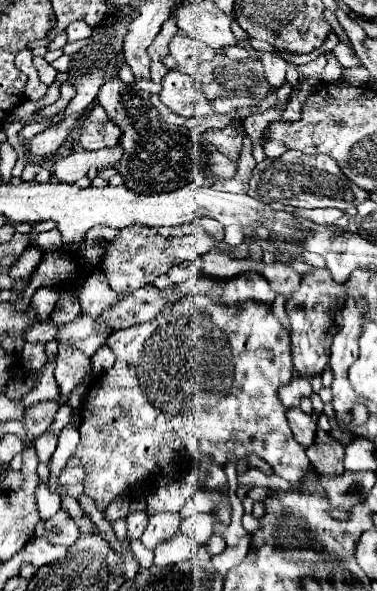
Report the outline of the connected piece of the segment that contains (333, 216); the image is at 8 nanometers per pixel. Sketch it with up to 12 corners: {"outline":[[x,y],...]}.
{"outline":[[296,209],[296,215],[320,225],[336,223],[338,209]]}

